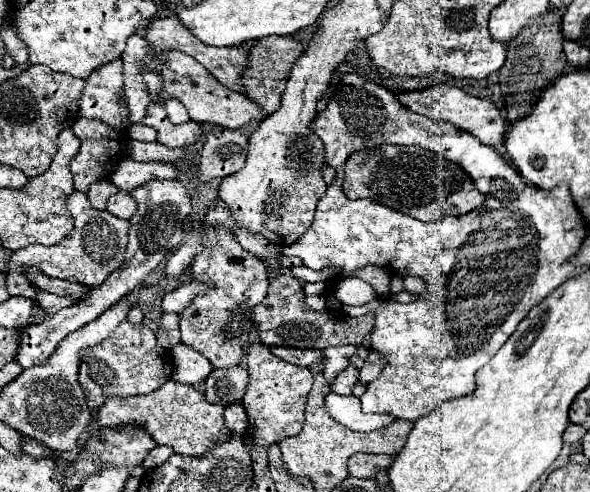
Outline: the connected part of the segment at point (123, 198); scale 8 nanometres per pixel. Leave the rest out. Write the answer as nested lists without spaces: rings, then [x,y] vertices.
[[[119,191],[119,193],[111,195],[111,199],[107,201],[107,207],[105,209],[111,215],[119,217],[119,219],[131,219],[131,215],[137,209],[137,203],[133,201],[133,197],[127,191]]]

